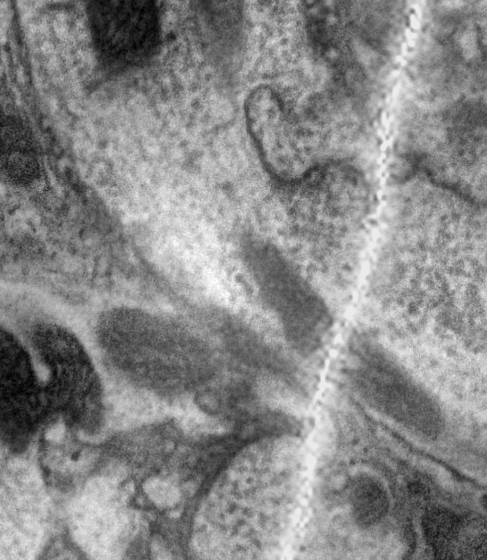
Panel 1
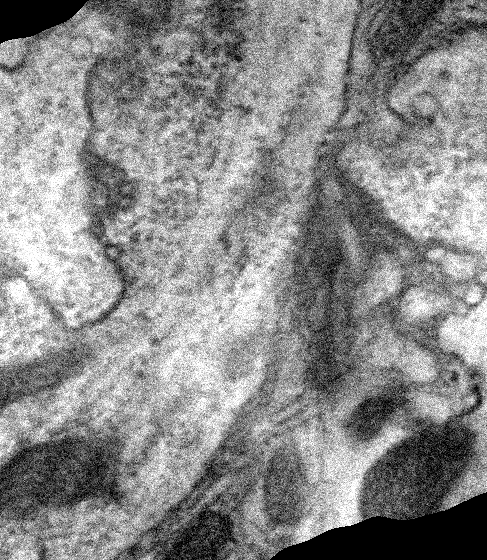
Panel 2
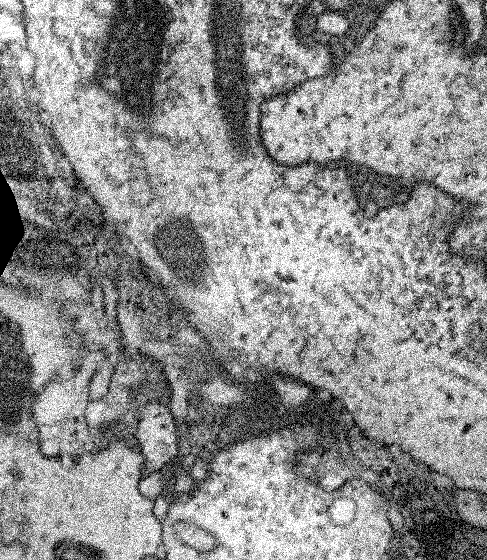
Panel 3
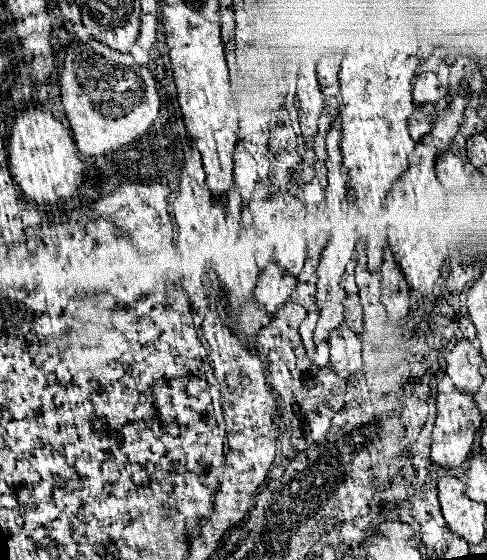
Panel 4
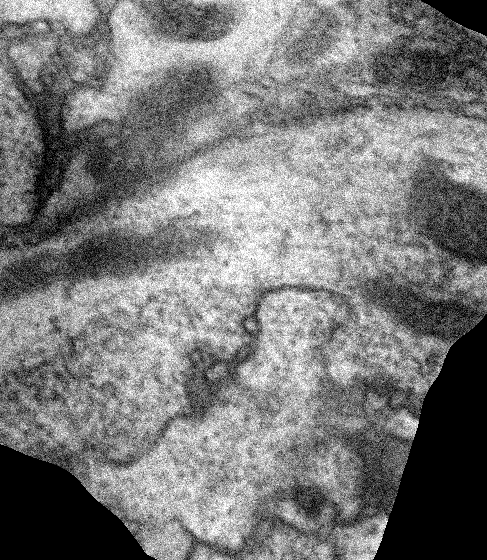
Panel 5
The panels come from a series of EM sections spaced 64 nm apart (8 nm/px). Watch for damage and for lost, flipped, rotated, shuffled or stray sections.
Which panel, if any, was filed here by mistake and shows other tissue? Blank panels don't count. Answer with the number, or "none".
4

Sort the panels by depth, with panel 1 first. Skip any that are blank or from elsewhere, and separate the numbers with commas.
1, 5, 2, 3

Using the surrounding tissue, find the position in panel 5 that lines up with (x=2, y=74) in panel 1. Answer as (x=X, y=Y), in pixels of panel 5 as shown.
(x=484, y=93)

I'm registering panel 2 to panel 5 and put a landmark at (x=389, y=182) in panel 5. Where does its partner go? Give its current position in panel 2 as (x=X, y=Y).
(x=124, y=451)

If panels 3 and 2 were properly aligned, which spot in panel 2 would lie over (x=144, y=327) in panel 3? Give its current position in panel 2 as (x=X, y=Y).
(x=323, y=356)

